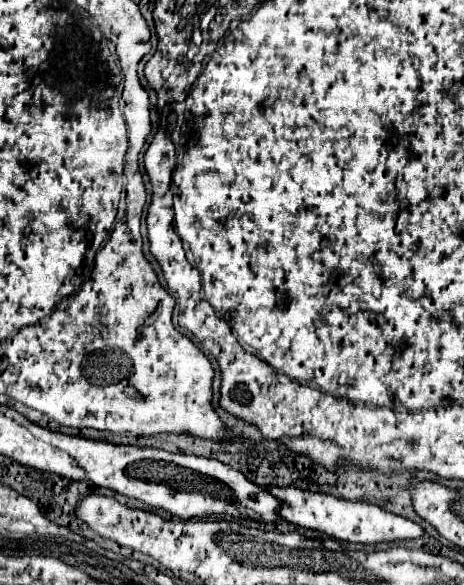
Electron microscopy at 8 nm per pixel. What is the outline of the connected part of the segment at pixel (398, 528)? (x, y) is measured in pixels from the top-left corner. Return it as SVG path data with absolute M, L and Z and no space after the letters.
M266 487L272 495L276 495L280 501L284 501L284 507L280 509L280 515L300 527L306 529L318 529L338 541L350 541L350 543L362 543L362 545L378 545L378 543L390 543L390 541L404 541L404 539L420 539L426 535L426 531L396 513L388 513L378 505L372 503L360 503L360 501L346 501L324 493L310 493L300 491L294 487Z

